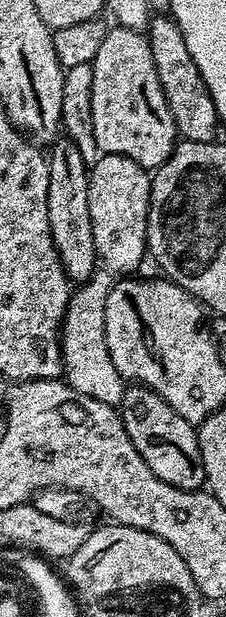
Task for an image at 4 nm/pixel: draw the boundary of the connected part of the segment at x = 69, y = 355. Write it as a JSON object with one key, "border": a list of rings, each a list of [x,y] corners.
{"border":[[[96,270],[85,283],[72,291],[67,301],[67,312],[63,315],[61,343],[66,383],[89,398],[97,398],[97,402],[119,406],[123,402],[125,381],[121,374],[117,374],[117,366],[113,366],[113,358],[109,358],[109,346],[105,342],[105,302],[109,302],[112,283],[112,273]]]}

